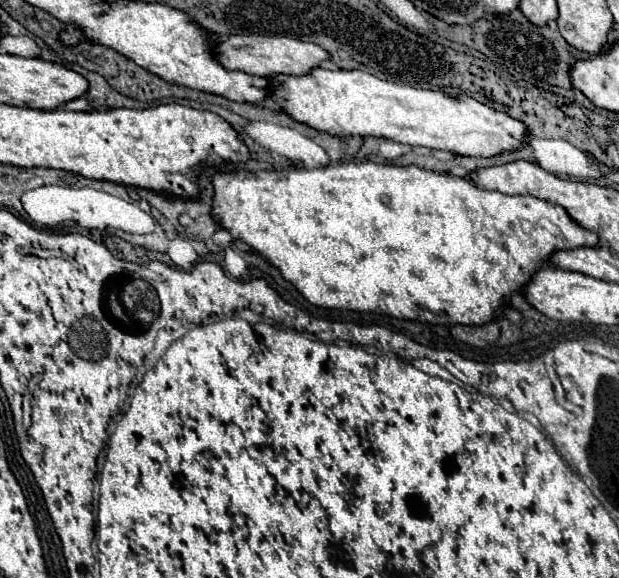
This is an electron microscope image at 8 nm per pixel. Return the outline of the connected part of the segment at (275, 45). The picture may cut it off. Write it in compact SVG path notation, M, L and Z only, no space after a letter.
M231 34L227 40L219 42L213 52L219 64L223 64L223 68L247 72L253 76L271 76L271 74L301 76L309 74L311 68L317 68L321 60L329 60L329 54L317 44L287 36L261 36L261 34Z

